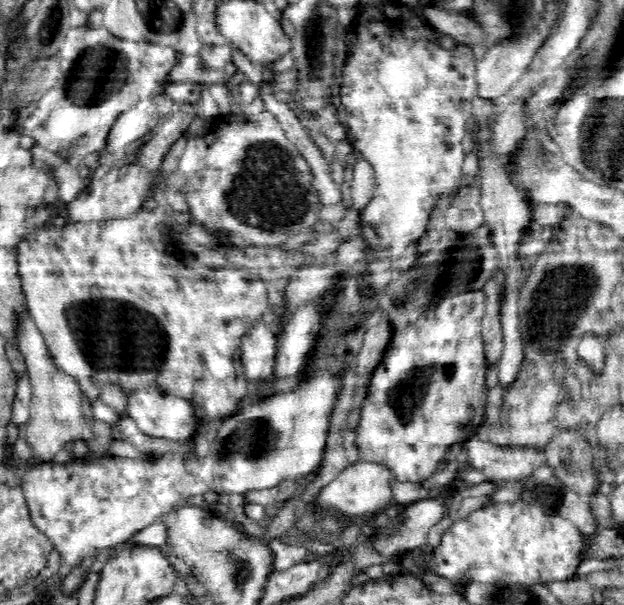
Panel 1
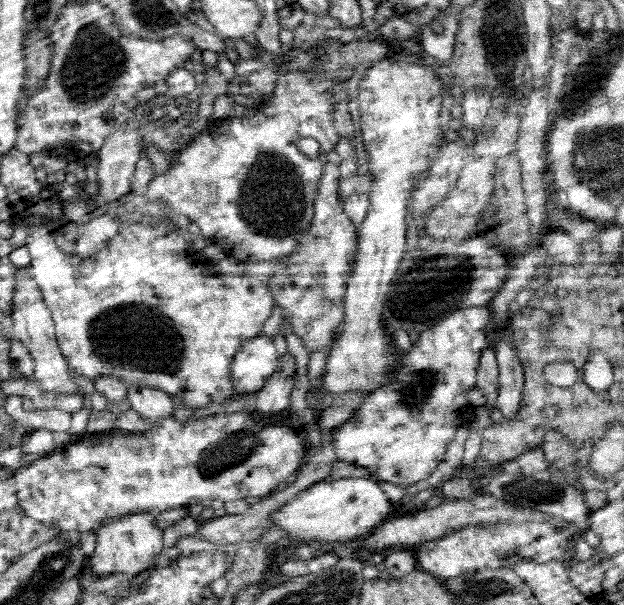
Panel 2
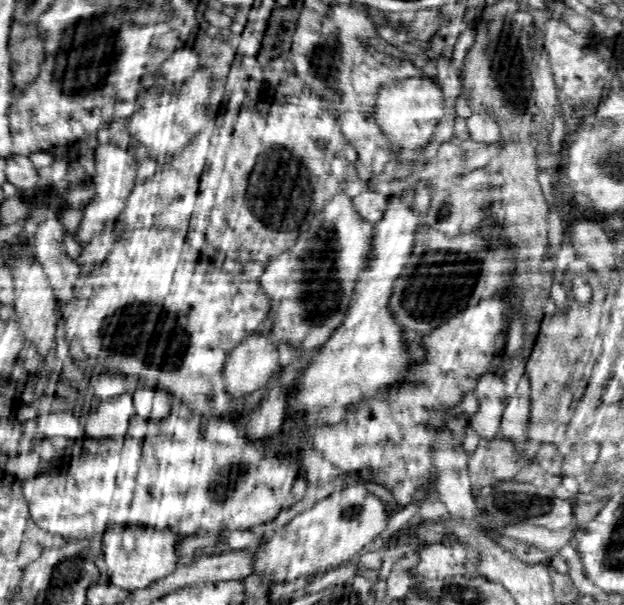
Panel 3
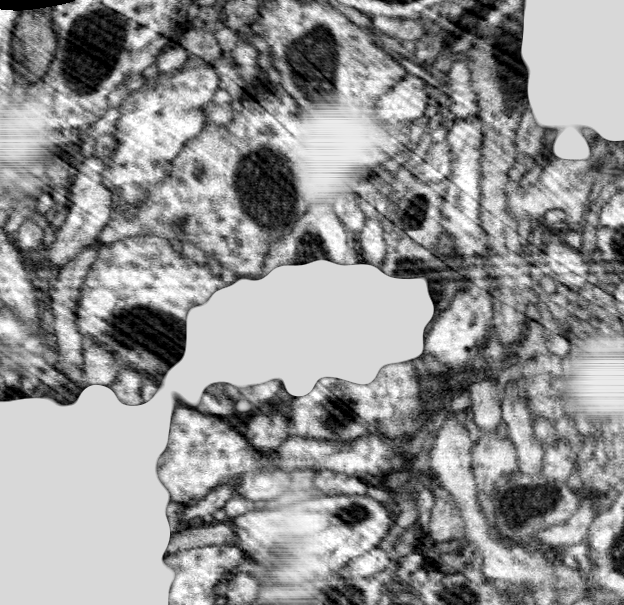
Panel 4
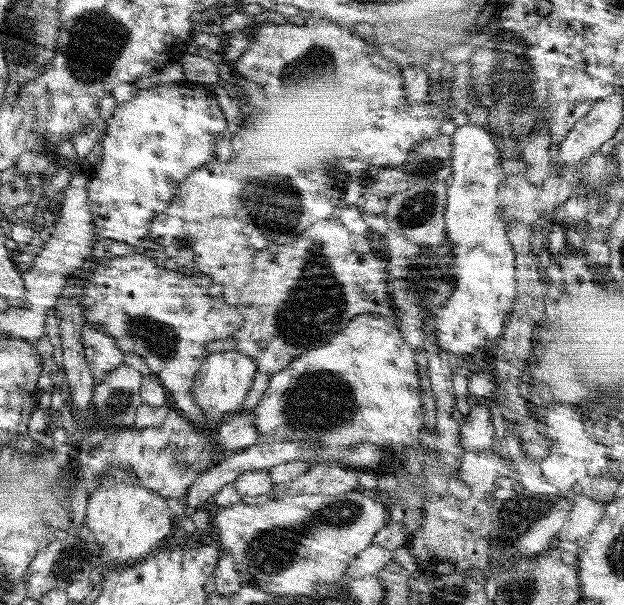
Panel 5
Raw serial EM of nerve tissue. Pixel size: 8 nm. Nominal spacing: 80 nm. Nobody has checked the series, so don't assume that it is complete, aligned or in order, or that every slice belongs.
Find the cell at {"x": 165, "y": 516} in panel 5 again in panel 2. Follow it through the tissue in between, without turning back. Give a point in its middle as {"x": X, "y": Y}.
{"x": 127, "y": 546}

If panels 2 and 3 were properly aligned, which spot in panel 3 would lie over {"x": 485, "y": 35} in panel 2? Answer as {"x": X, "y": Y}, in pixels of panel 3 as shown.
{"x": 491, "y": 49}

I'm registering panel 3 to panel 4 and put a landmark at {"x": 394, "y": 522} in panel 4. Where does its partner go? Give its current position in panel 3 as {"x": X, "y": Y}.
{"x": 387, "y": 518}

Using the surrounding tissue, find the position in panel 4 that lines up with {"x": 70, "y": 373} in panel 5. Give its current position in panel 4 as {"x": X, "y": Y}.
{"x": 61, "y": 373}

